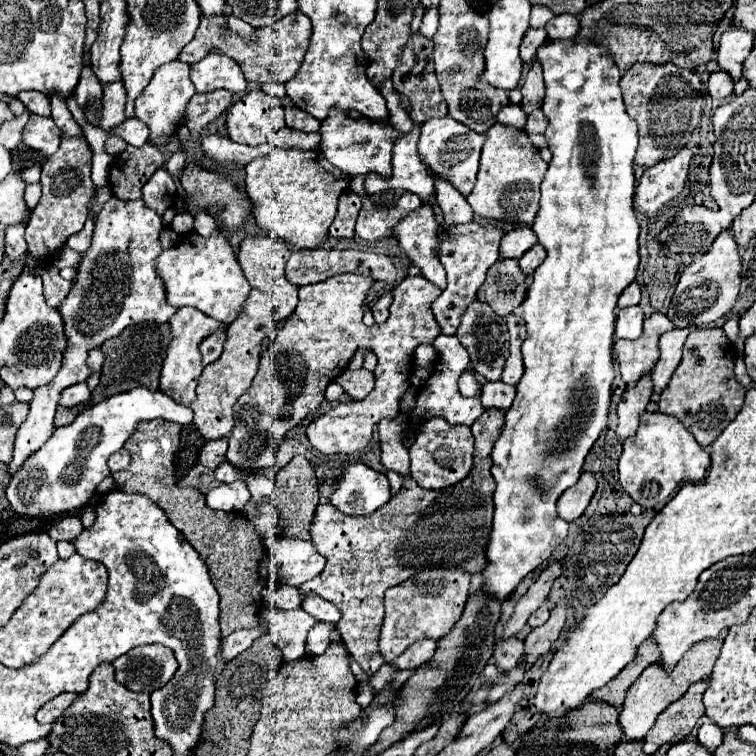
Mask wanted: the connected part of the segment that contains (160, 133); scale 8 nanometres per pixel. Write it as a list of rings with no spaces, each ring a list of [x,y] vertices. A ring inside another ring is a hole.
[[[178,59],[160,65],[156,69],[154,77],[150,79],[150,83],[138,95],[138,99],[136,99],[136,117],[142,123],[146,123],[146,127],[150,129],[148,143],[152,143],[152,145],[164,145],[176,133],[180,121],[186,117],[188,101],[196,93],[194,85],[192,85],[192,81],[188,77],[188,69],[190,69],[190,65],[184,63],[184,61],[178,61]]]

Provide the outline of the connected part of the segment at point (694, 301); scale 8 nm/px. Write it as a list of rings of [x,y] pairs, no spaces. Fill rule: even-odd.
[[[726,229],[712,243],[710,251],[704,253],[694,263],[690,263],[684,269],[684,273],[680,275],[680,281],[676,285],[676,291],[672,295],[672,301],[670,301],[670,307],[666,313],[668,319],[676,327],[706,327],[708,323],[728,315],[738,297],[740,267],[742,267],[742,263],[740,263],[740,255],[738,255],[738,245],[732,237],[732,231]]]

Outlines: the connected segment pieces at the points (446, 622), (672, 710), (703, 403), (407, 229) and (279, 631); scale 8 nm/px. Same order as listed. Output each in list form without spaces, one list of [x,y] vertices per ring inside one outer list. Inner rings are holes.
[[[454,569],[424,571],[396,587],[390,587],[384,597],[386,615],[384,615],[380,643],[378,643],[384,661],[392,665],[392,661],[400,657],[418,639],[444,637],[460,619],[468,595],[470,595],[470,575]]]
[[[706,681],[692,685],[678,701],[674,701],[666,711],[658,717],[656,725],[644,737],[644,753],[652,755],[664,743],[680,743],[686,739],[696,727],[698,719],[704,715],[702,695],[708,689]]]
[[[694,329],[682,351],[682,361],[676,367],[670,385],[660,395],[658,407],[660,413],[678,417],[700,447],[706,449],[742,409],[746,389],[736,381],[732,371],[736,347],[728,341],[722,329]]]
[[[422,203],[416,211],[408,213],[394,227],[394,239],[402,253],[420,269],[420,273],[436,283],[438,287],[446,287],[446,271],[436,255],[438,247],[438,231],[440,225],[434,215],[434,207],[430,203]]]
[[[266,609],[260,621],[264,621],[266,633],[280,647],[284,661],[292,661],[304,655],[306,633],[316,623],[316,619],[304,609]]]

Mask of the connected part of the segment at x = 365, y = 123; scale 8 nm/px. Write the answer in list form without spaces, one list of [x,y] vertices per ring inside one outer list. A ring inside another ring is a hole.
[[[332,109],[328,119],[322,123],[320,133],[322,133],[320,151],[342,173],[346,173],[350,177],[364,175],[368,171],[376,171],[382,177],[392,175],[392,145],[402,133],[392,129],[388,125],[388,121],[372,121],[372,119],[366,119],[366,117],[354,121],[354,119],[348,117],[346,111]]]

